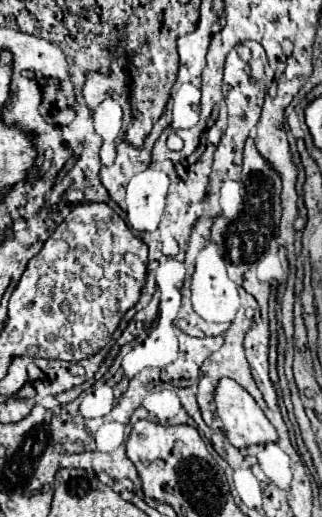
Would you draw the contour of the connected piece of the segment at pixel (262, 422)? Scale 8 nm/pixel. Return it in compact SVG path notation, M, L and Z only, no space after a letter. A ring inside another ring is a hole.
M222 378L218 382L218 386L214 390L214 404L216 404L216 416L222 422L222 432L226 434L226 438L230 440L232 446L244 448L244 446L252 446L252 444L266 444L266 442L278 440L274 426L264 416L264 412L258 408L254 398L242 386L238 386L232 378Z

